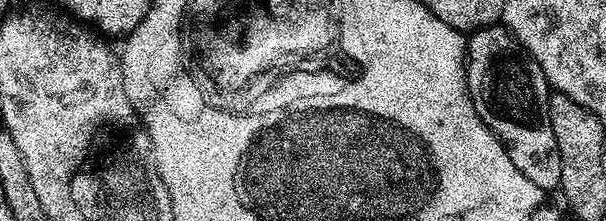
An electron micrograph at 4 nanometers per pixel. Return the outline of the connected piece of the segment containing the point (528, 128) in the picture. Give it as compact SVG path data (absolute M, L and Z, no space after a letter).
M505 26L481 27L466 41L466 88L476 113L488 125L490 132L506 147L512 165L539 187L543 193L557 192L560 188L560 149L556 145L556 133L550 124L551 88L546 82L540 65L523 49Z

